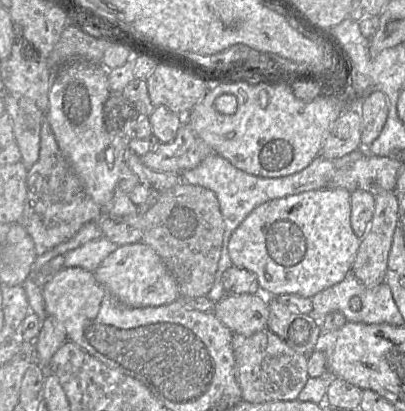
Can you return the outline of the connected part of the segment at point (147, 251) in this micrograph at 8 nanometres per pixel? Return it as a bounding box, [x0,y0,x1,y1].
[93,242,178,308]

